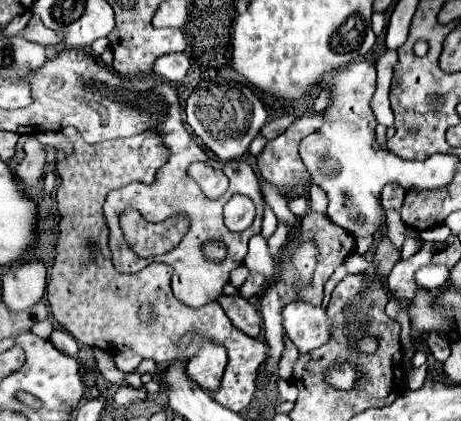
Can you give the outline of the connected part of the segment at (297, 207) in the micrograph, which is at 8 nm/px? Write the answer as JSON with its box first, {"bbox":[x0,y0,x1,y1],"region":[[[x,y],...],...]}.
{"bbox":[289,196,307,218],"region":[[[299,196],[289,202],[290,211],[297,217],[302,218],[307,213],[307,197]]]}

